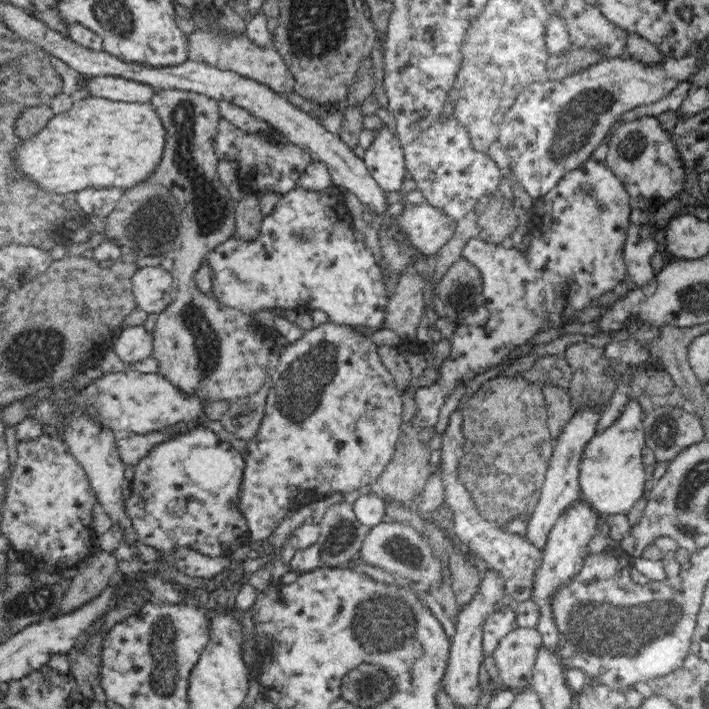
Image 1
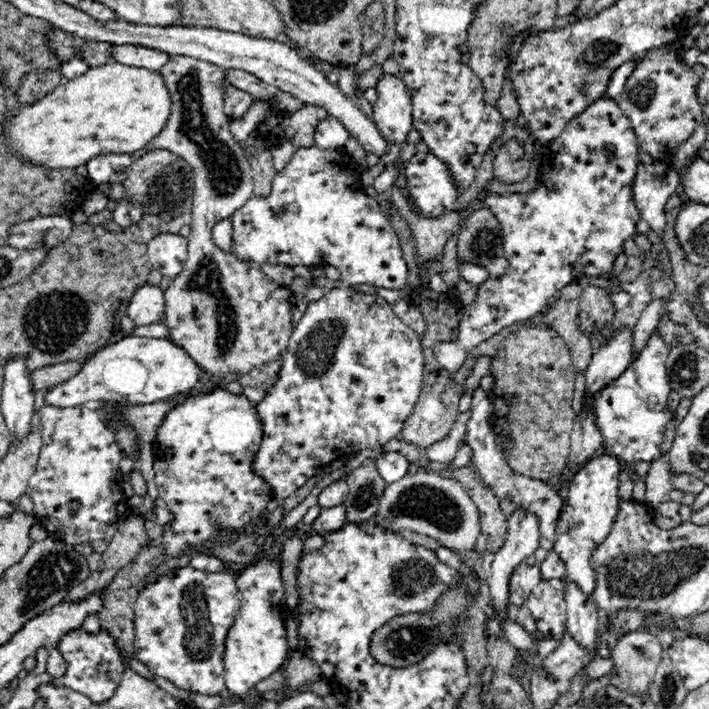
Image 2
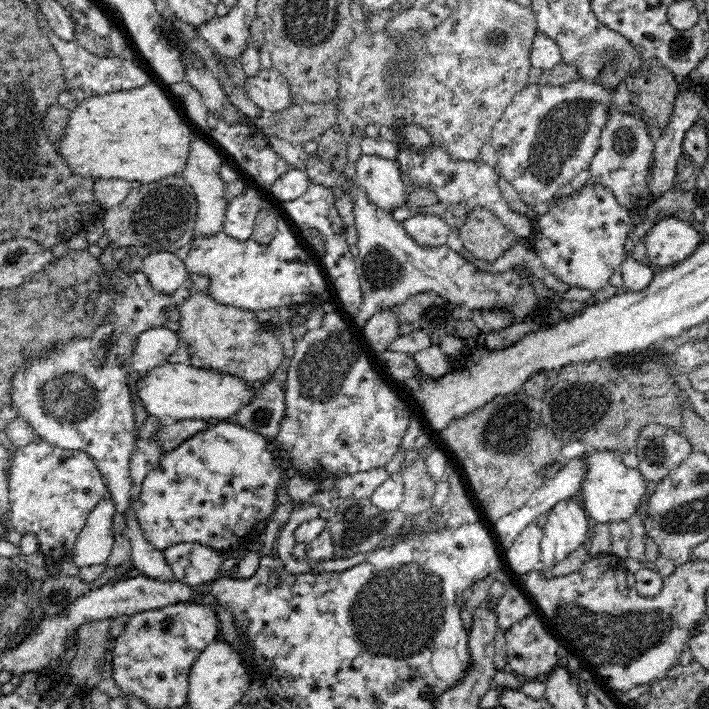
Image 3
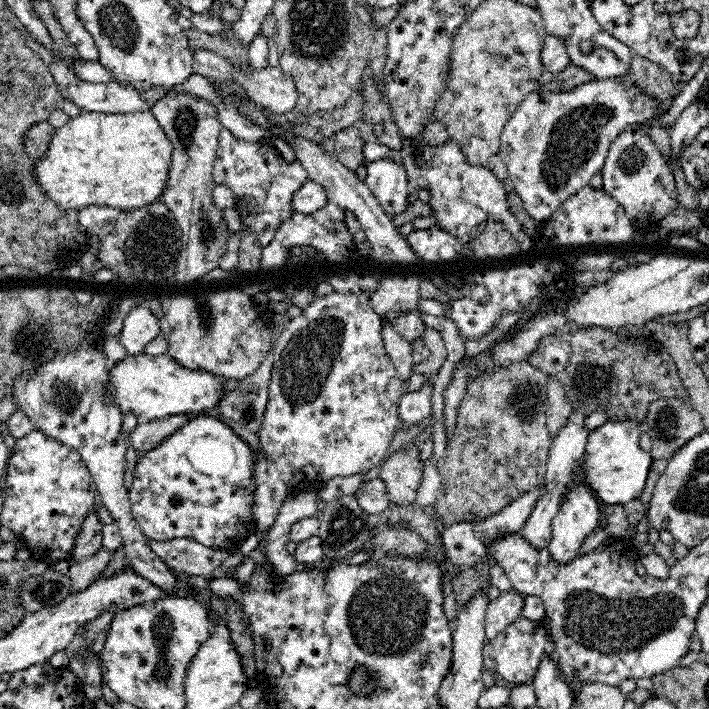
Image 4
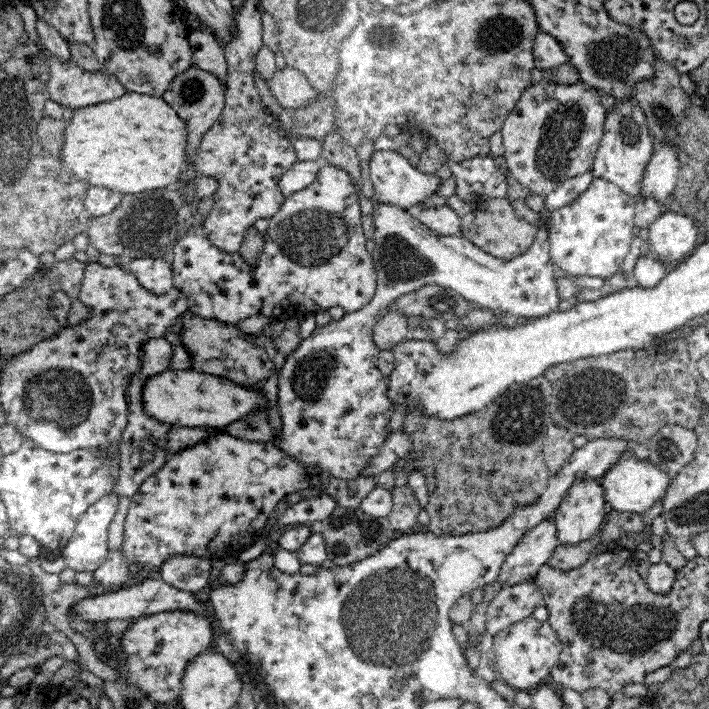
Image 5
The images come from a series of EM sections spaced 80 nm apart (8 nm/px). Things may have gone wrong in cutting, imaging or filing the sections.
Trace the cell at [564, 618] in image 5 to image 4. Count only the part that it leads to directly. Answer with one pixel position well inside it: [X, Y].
[610, 625]

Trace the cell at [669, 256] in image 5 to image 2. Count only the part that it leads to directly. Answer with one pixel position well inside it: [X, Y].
[705, 182]

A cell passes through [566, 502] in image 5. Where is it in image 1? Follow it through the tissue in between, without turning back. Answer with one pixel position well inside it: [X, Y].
[567, 549]

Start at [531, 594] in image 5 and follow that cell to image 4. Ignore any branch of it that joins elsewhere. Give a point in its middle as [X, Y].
[500, 613]

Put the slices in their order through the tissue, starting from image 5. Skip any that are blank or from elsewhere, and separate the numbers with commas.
5, 3, 4, 1, 2

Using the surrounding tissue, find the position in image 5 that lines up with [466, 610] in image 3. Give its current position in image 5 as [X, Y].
[454, 619]

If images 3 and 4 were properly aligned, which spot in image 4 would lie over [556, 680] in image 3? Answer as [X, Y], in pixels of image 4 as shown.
[544, 685]

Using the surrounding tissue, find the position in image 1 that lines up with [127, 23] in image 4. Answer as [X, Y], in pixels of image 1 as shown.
[127, 14]

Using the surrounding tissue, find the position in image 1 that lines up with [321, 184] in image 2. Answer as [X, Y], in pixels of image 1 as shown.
[307, 226]

